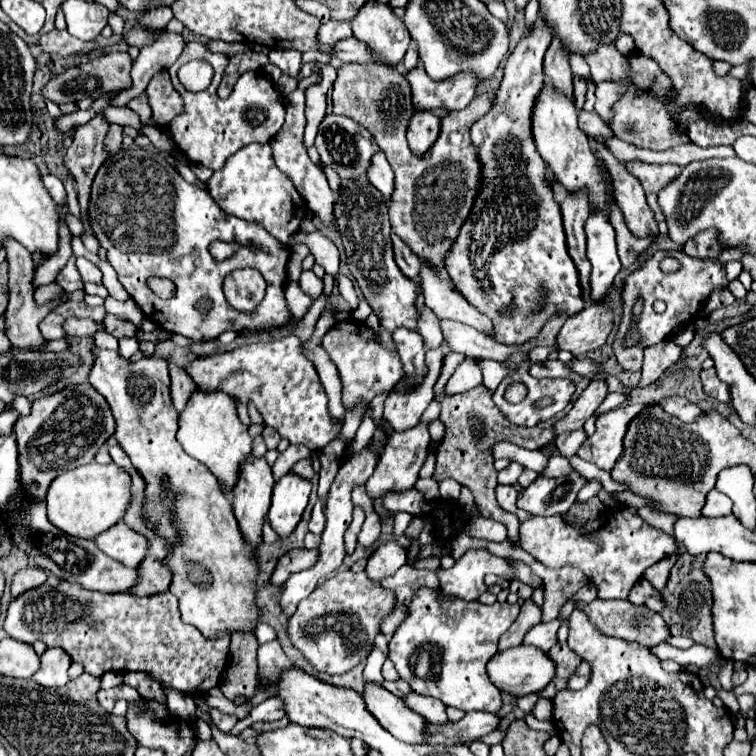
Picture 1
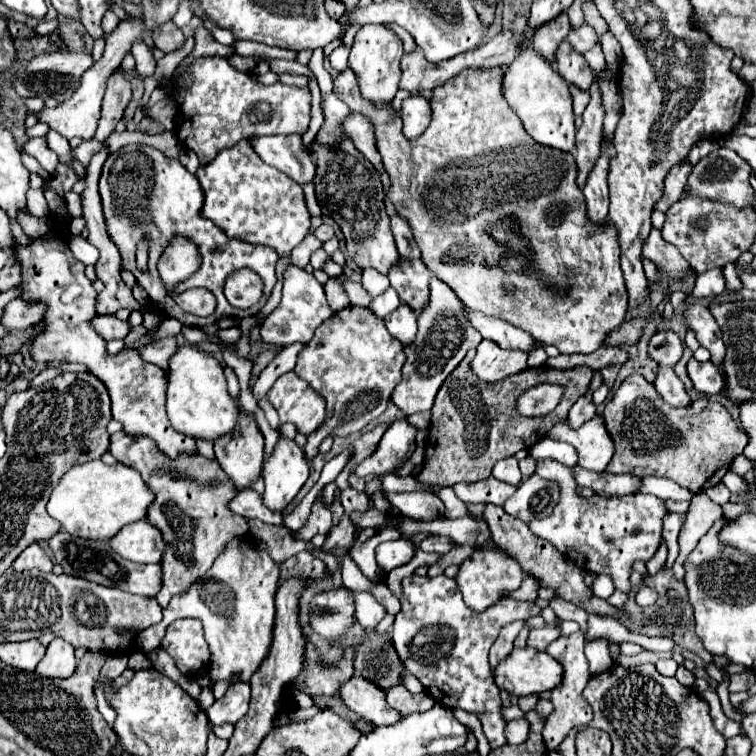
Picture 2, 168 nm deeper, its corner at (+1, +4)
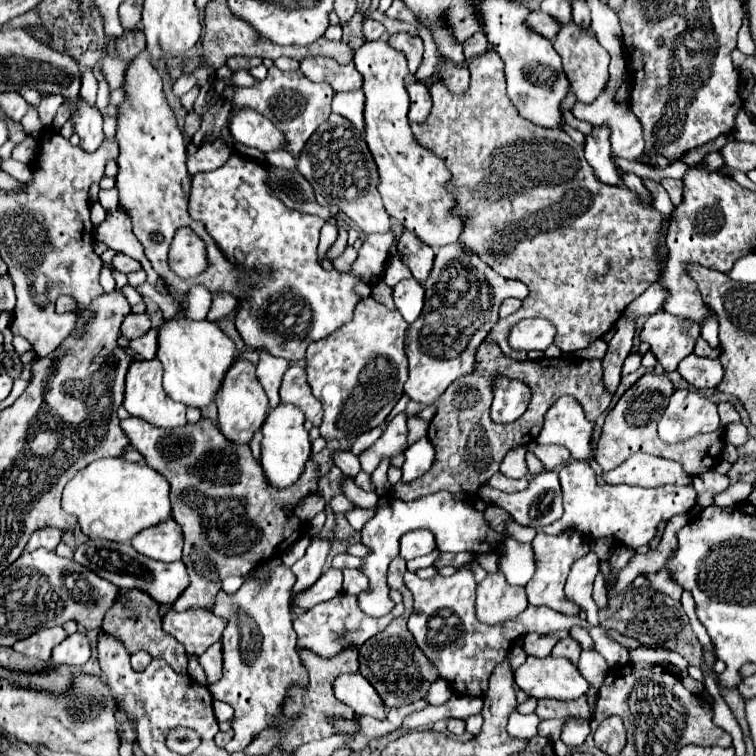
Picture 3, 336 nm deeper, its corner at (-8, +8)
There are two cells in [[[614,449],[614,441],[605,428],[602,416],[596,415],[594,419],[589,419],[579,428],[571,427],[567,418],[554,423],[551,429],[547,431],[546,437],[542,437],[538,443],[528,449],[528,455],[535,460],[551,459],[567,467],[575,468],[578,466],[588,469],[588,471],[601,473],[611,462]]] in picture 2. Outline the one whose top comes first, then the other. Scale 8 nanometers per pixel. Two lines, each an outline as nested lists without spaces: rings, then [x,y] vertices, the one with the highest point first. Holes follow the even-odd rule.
[[[599,415],[589,419],[579,428],[571,427],[567,418],[563,418],[553,424],[546,437],[572,445],[577,453],[577,466],[588,471],[605,471],[613,458],[614,441],[605,428],[602,416]]]
[[[542,437],[538,443],[528,449],[528,455],[535,460],[551,459],[561,465],[575,468],[577,466],[577,453],[569,443],[554,441],[549,437]]]

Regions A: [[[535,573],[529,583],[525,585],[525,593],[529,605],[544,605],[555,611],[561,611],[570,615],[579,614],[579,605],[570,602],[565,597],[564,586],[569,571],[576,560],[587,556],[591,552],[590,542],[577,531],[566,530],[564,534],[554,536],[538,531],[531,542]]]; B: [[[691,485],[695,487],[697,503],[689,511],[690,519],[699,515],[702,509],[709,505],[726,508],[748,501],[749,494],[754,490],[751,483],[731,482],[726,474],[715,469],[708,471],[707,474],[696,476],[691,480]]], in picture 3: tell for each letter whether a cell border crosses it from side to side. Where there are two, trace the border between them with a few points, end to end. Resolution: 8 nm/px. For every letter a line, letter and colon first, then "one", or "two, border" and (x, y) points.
A: one
B: two, border (731, 482), (711, 500), (711, 504)

